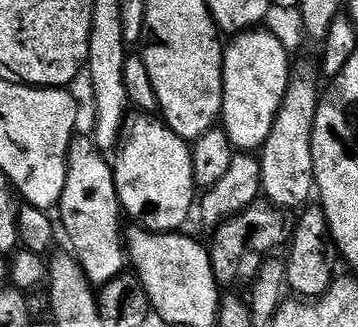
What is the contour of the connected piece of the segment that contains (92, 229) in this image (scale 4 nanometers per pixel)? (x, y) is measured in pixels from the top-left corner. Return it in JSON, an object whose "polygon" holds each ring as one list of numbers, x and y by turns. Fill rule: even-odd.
{"polygon":[[76,136,66,154,65,187,61,190,57,213,72,246,72,254,91,285,101,286,123,275,127,256,124,253,124,230,118,226,120,205,116,194,114,170,103,149,88,136]]}

